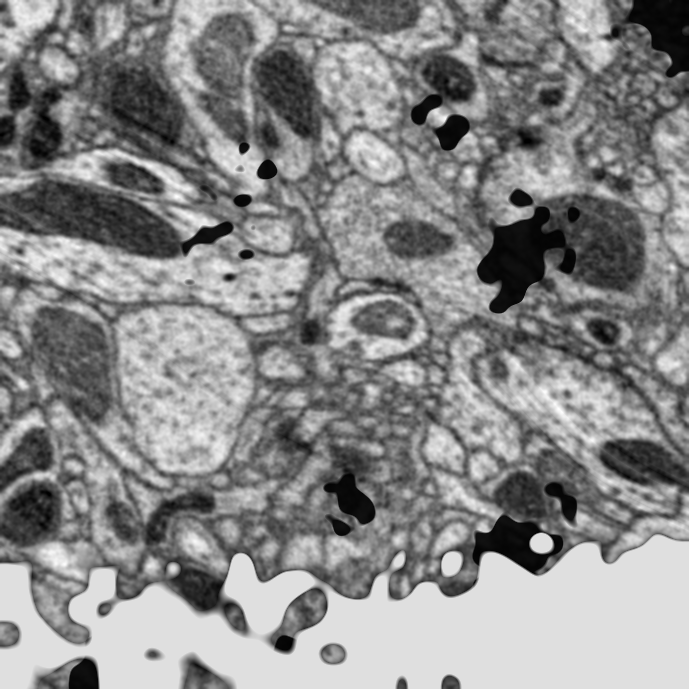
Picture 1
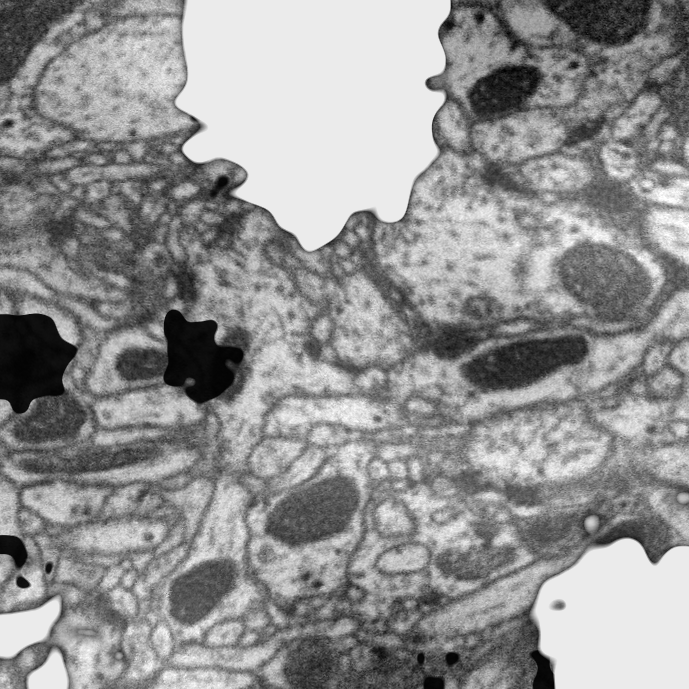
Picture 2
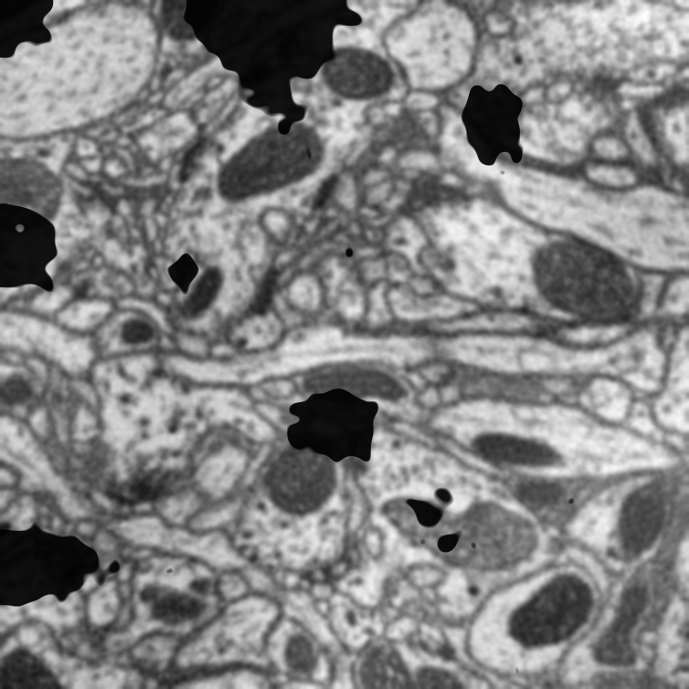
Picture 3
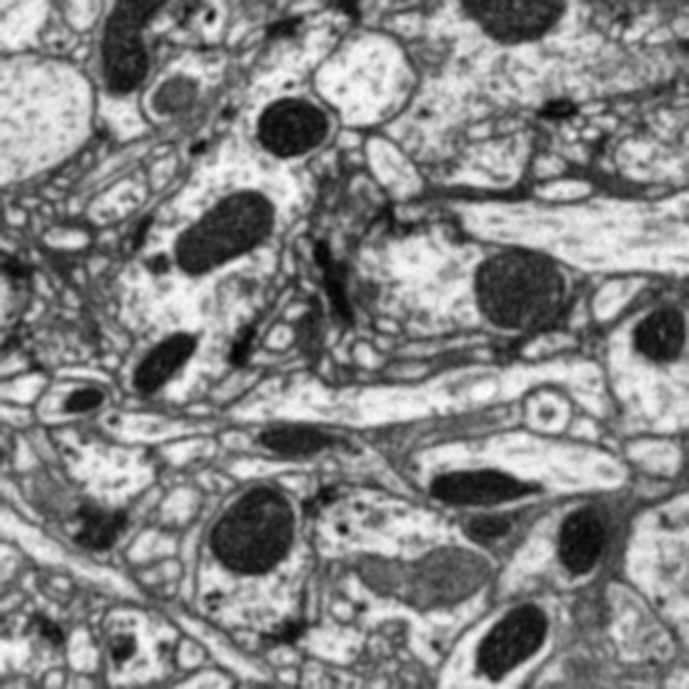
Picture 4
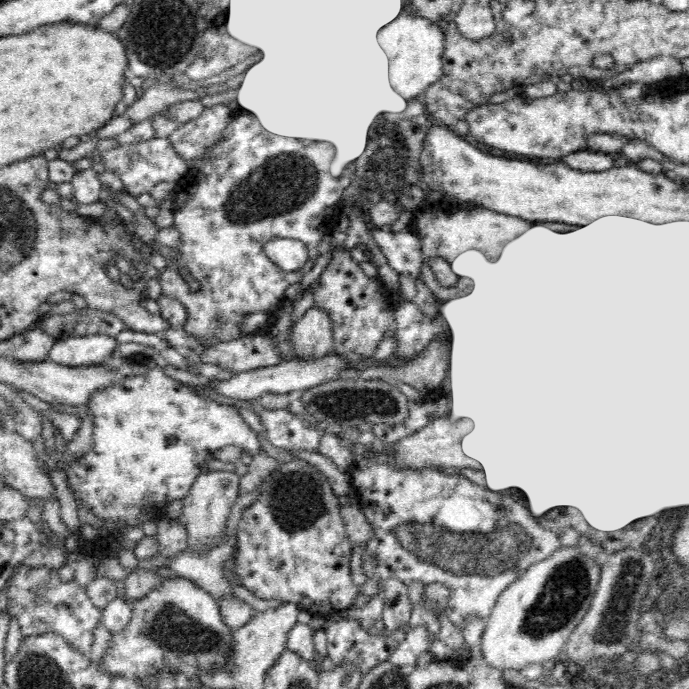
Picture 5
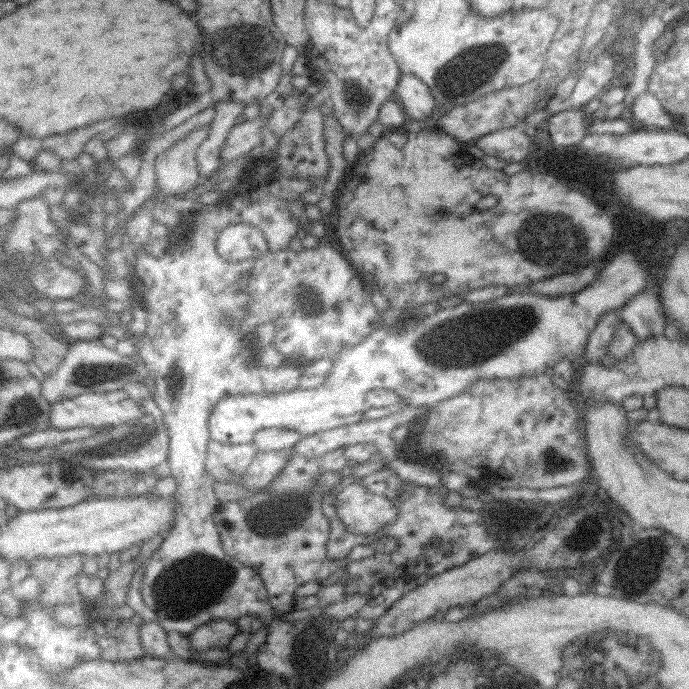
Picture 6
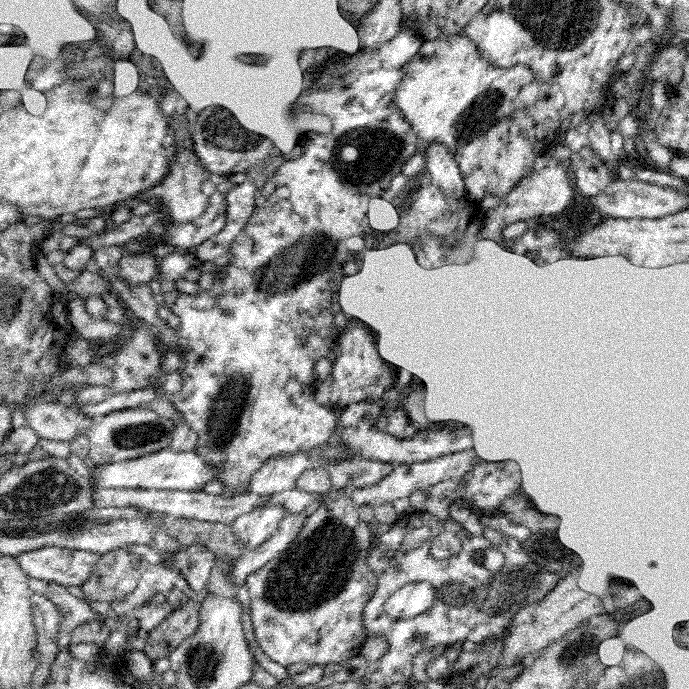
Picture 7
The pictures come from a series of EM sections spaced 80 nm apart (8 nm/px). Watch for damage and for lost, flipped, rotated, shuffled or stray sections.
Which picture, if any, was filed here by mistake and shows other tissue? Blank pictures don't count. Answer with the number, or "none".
1

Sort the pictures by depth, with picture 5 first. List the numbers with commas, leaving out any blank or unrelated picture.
5, 3, 4, 7, 2, 6

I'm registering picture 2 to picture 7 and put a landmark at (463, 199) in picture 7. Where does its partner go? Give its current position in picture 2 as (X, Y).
(476, 167)

